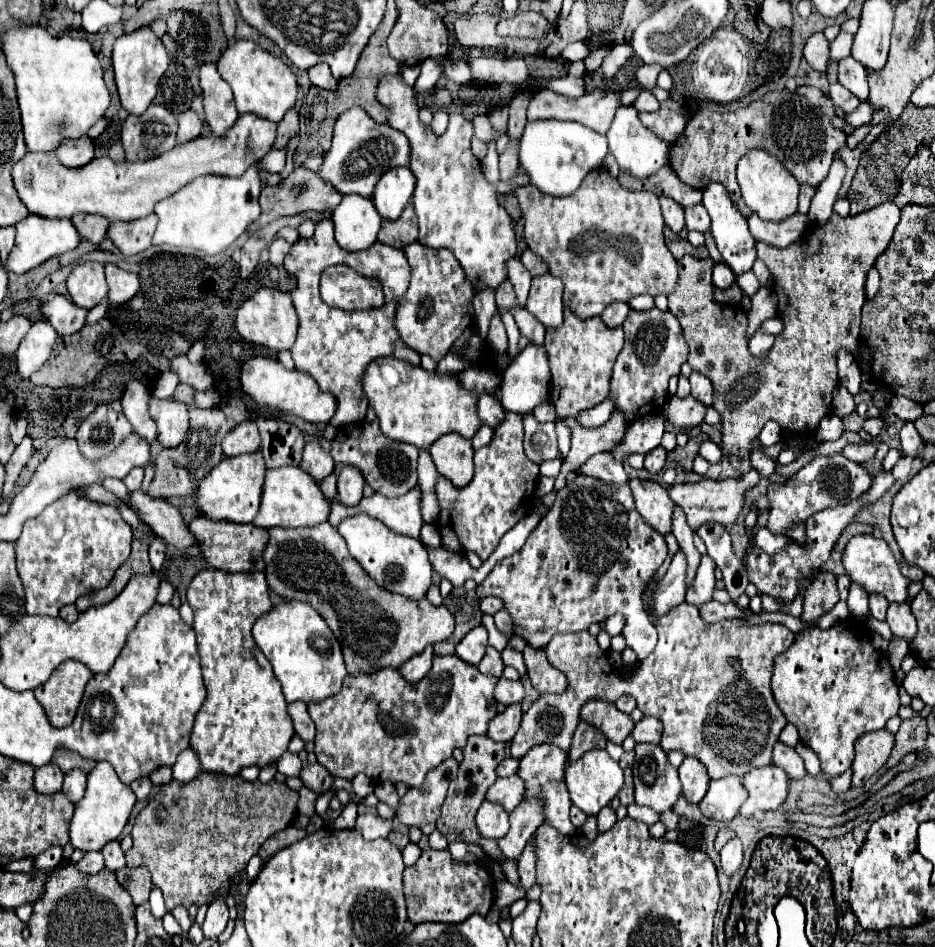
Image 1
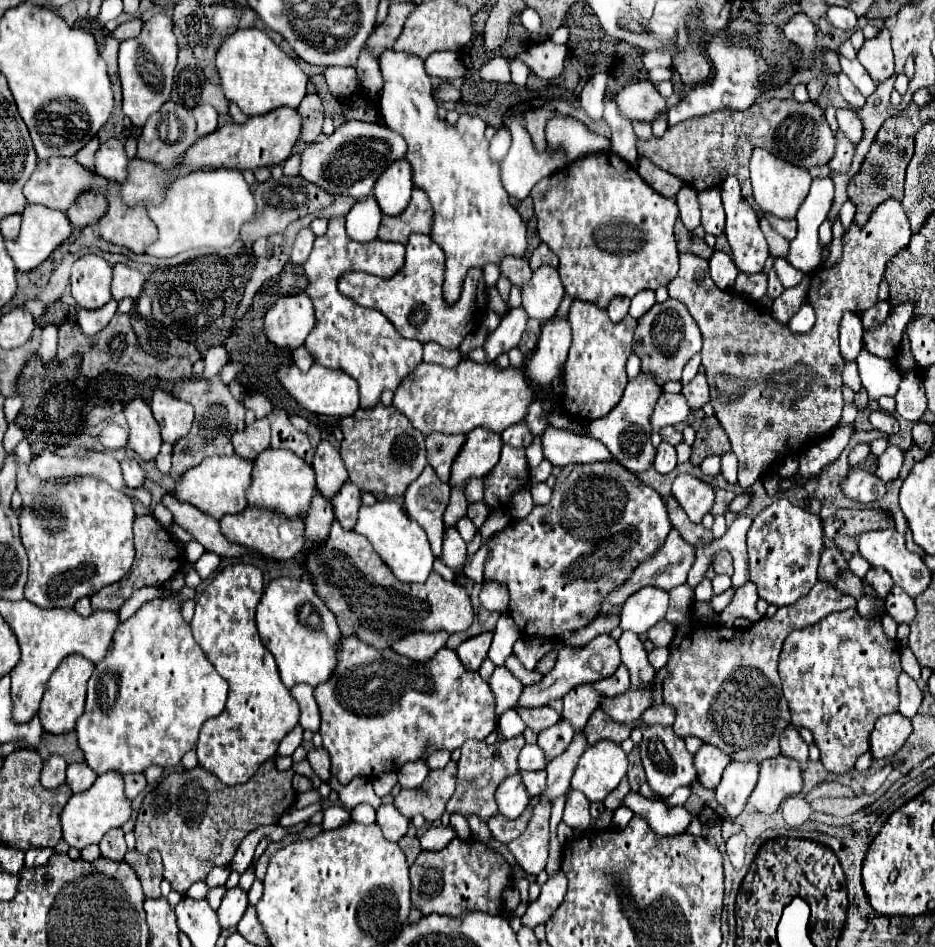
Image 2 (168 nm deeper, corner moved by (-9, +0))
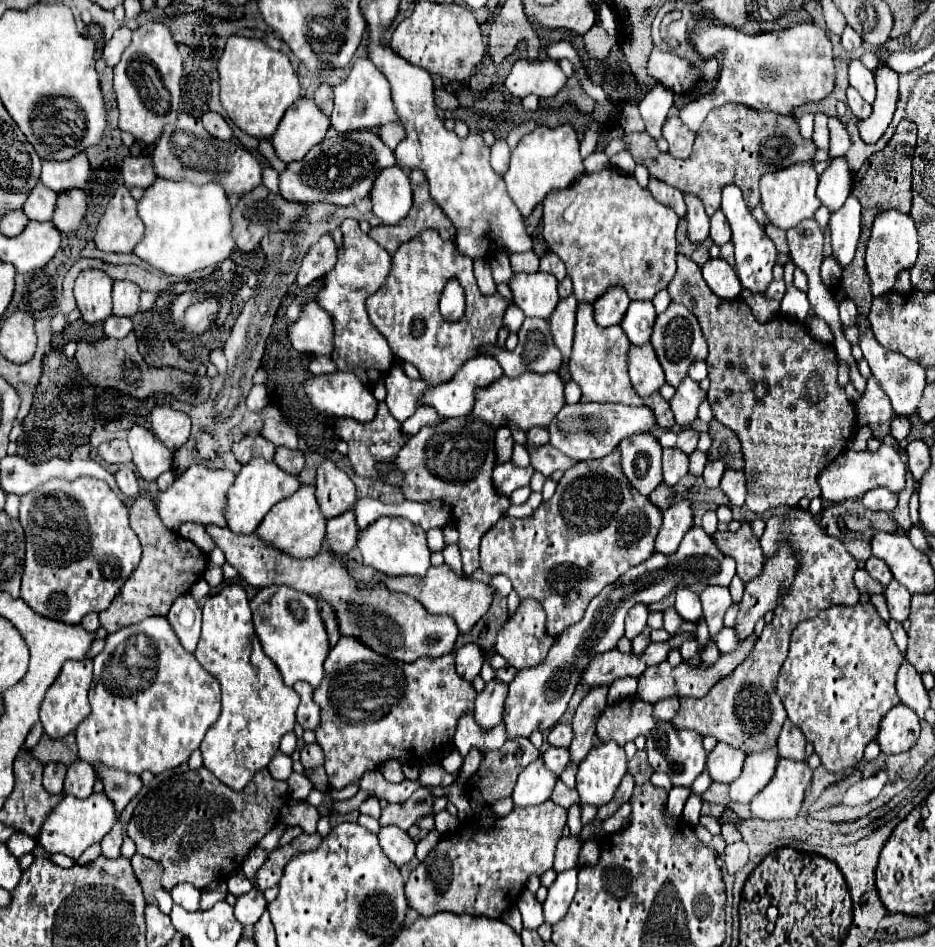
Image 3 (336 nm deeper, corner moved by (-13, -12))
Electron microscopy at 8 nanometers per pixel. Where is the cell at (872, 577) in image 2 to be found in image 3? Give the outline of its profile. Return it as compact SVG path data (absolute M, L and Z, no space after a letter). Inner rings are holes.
M870 558L870 560L866 562L866 572L868 572L874 580L878 580L880 584L884 584L884 586L888 586L888 584L892 582L892 572L890 572L890 568L888 568L882 560L878 560L878 558Z

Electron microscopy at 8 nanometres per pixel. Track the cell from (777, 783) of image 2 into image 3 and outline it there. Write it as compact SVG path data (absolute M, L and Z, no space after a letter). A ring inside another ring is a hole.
M780 758L774 778L750 802L752 816L768 822L796 818L802 808L804 790L810 784L810 778L812 770L806 762Z

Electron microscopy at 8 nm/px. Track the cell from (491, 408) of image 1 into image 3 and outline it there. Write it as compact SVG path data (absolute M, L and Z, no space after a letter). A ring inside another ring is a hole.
M574 404L564 406L552 424L548 426L550 444L562 454L574 460L592 460L604 458L614 452L618 444L632 434L646 434L658 428L656 414L648 406L624 406L624 404Z

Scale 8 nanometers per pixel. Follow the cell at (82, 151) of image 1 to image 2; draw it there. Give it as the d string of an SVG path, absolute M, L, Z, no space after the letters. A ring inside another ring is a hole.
M116 138L104 142L96 152L96 172L108 180L124 182L128 176L128 162L124 144Z

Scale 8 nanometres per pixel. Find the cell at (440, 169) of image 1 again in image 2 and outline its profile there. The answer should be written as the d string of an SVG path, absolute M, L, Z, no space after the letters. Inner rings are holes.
M386 50L380 54L378 62L384 76L380 114L384 124L406 140L408 150L404 158L412 166L412 180L430 196L436 214L430 236L446 254L442 296L446 304L456 304L468 268L484 268L486 264L500 266L504 256L524 254L526 224L500 184L498 164L490 158L488 140L484 136L486 122L468 114L462 114L454 126L440 120L422 58Z

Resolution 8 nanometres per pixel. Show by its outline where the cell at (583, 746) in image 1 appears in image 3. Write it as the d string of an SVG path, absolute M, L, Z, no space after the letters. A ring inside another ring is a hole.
M634 696L626 698L614 706L608 706L598 724L596 724L596 736L600 742L616 742L618 746L624 746L626 742L634 742L636 736L648 732L656 726L656 720L652 716L652 704L638 702Z

